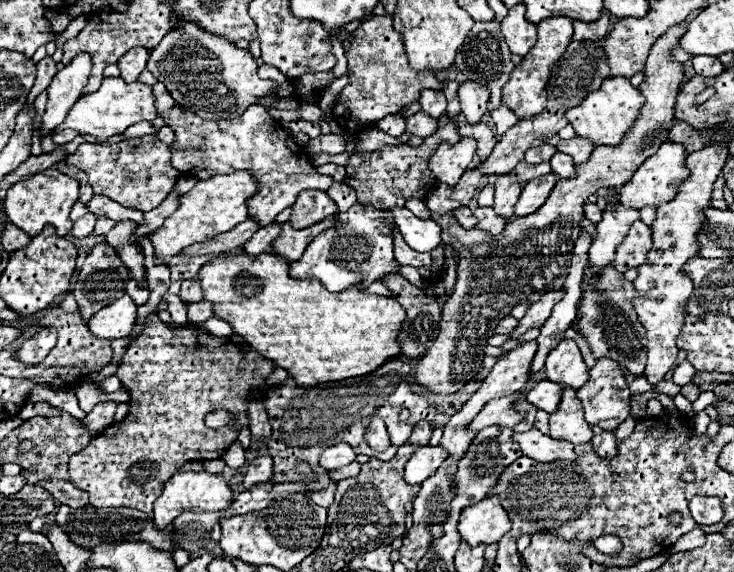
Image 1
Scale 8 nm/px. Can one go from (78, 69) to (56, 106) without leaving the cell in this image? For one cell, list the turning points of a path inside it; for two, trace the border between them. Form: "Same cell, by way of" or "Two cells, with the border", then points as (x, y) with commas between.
Same cell, by way of (58, 106)

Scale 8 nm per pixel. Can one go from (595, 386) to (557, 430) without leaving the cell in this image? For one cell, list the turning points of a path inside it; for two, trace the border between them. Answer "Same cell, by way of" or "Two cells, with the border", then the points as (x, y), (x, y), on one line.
Two cells, with the border (577, 390), (578, 399), (580, 399), (581, 406), (583, 406), (585, 411), (586, 421), (591, 426)

